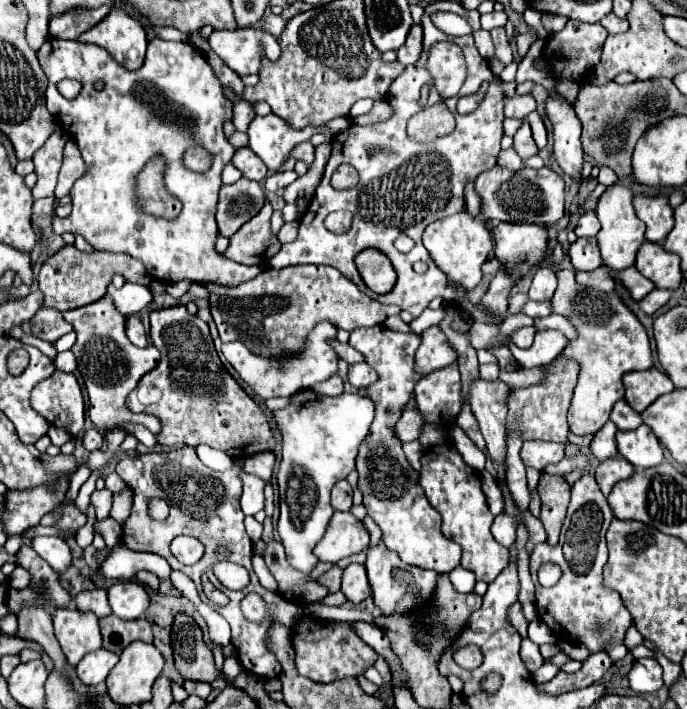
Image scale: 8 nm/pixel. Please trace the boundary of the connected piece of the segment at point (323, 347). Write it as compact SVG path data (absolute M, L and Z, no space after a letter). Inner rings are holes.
M325 321L325 323L319 323L311 331L303 353L295 355L289 361L287 359L285 361L271 361L271 359L257 357L245 345L241 345L237 341L223 343L223 355L235 367L235 371L243 377L243 381L247 381L251 385L251 389L259 397L263 397L263 399L269 399L269 397L289 397L289 395L295 395L295 391L299 391L299 389L307 389L313 383L329 379L337 371L339 357L337 357L335 349L331 347L331 341L335 337L337 337L337 329L331 323Z

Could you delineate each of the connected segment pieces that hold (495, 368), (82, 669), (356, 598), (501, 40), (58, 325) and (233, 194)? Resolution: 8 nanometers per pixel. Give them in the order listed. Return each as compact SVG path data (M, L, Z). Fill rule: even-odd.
M493 363L480 365L479 374L480 377L486 381L497 380L499 376L499 366Z
M101 647L101 649L97 649L97 651L87 653L87 655L79 661L79 665L75 667L75 669L77 669L77 677L79 677L85 685L95 687L95 685L99 685L101 681L107 679L109 671L117 665L117 661L119 661L119 655L117 655L117 653L109 653L107 649Z
M352 563L344 569L341 591L351 603L361 603L371 595L371 585L367 581L367 571L364 565Z
M504 27L494 28L490 31L495 45L495 55L506 66L513 62L513 52Z
M39 309L31 319L31 323L33 323L33 335L43 341L57 341L65 333L73 331L73 327L61 317L61 313L53 309Z
M241 177L233 185L223 185L217 205L219 233L223 237L231 237L233 233L237 233L241 225L245 225L259 213L263 203L265 191L257 181L247 181L245 177Z

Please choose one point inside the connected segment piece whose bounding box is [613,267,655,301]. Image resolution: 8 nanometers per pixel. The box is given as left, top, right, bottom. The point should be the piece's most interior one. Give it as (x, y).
(638, 285)

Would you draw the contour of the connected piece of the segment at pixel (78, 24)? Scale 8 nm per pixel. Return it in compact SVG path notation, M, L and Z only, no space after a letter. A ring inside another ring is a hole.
M107 5L95 9L69 9L69 13L61 13L53 17L49 23L49 35L57 39L77 39L87 29L97 25L109 13Z

